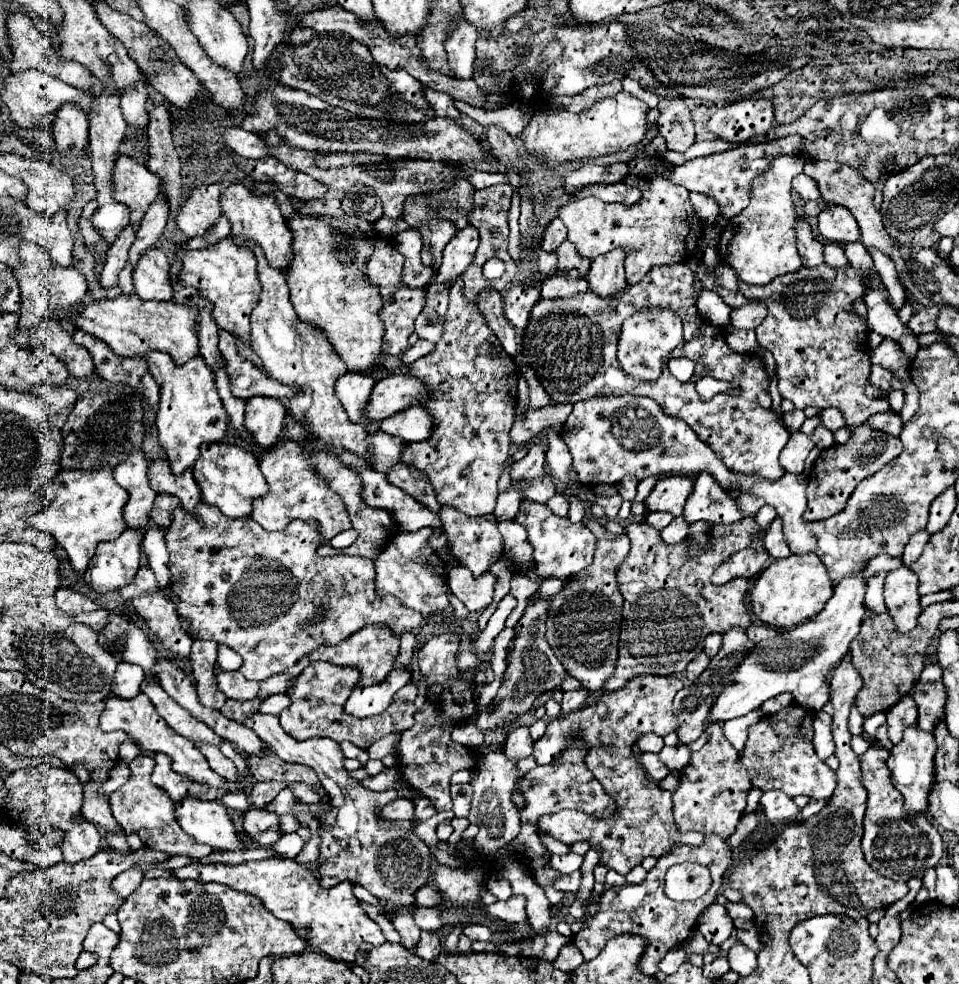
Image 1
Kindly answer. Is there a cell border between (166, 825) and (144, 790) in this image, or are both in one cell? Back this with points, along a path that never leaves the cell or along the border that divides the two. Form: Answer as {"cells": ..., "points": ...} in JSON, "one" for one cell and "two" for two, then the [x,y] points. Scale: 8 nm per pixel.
{"cells":"one","points":[[160,823]]}

